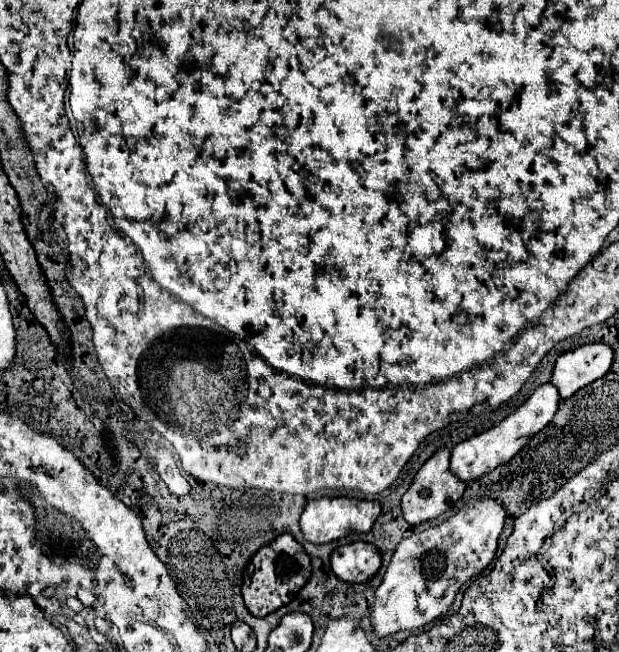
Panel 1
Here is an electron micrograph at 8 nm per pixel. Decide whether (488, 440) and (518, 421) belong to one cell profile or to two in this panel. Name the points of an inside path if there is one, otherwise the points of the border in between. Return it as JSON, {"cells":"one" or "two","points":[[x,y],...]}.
{"cells":"one","points":[[503,434]]}

